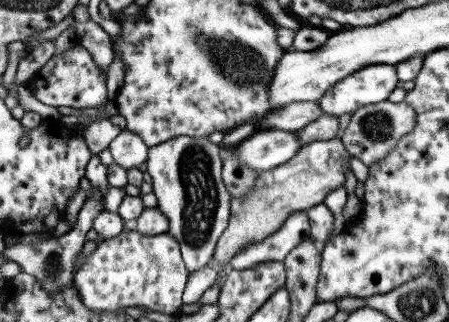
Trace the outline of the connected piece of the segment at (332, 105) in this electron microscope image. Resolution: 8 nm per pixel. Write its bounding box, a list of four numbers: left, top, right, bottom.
[315,65,397,114]

